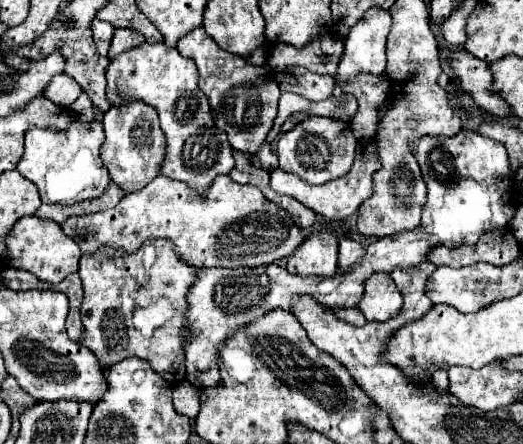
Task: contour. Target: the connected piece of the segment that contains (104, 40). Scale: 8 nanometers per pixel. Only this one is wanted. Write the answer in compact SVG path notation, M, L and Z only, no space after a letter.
M93 19L91 23L91 31L93 31L93 41L97 45L99 55L107 55L109 45L111 45L111 37L113 37L113 27L101 19Z

